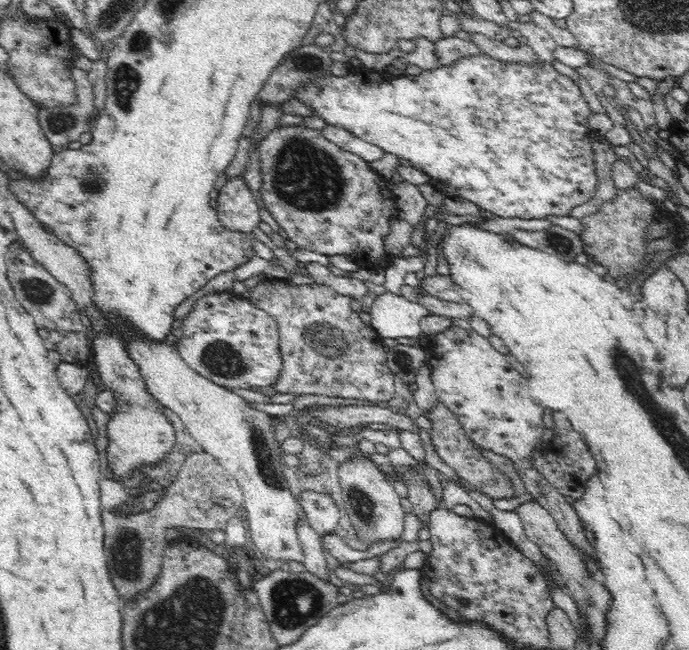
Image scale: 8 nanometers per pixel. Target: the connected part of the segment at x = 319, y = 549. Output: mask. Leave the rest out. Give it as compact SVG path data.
M303 517L297 522L296 534L300 545L302 545L302 551L304 551L302 564L305 566L305 570L318 578L328 580L329 573L326 555L324 555L323 535L319 535Z

